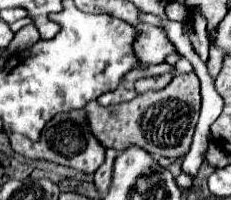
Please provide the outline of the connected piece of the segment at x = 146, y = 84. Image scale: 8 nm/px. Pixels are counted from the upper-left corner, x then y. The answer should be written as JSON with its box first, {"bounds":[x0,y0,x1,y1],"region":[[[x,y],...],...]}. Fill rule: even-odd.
{"bounds":[135,68,177,94],"region":[[[173,68],[171,72],[161,74],[161,76],[141,78],[141,80],[137,80],[137,82],[135,82],[135,90],[137,90],[139,94],[143,94],[143,92],[147,92],[147,90],[159,90],[159,88],[165,88],[165,86],[171,82],[171,78],[173,78],[175,74],[177,74],[177,70]]]}

